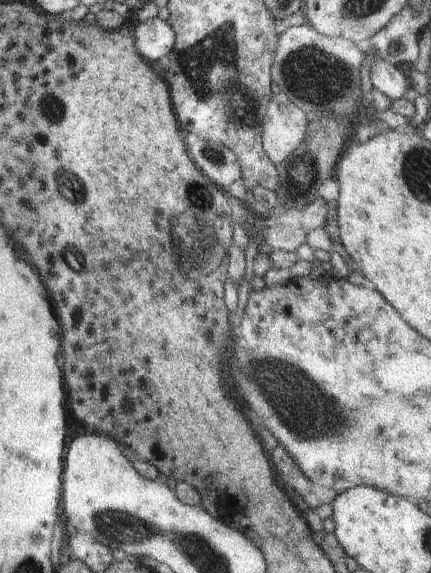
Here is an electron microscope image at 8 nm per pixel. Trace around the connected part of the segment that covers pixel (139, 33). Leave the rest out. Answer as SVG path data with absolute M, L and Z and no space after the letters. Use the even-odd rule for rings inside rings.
M153 17L140 22L134 30L137 50L147 60L161 60L170 55L176 45L175 29L161 18Z

